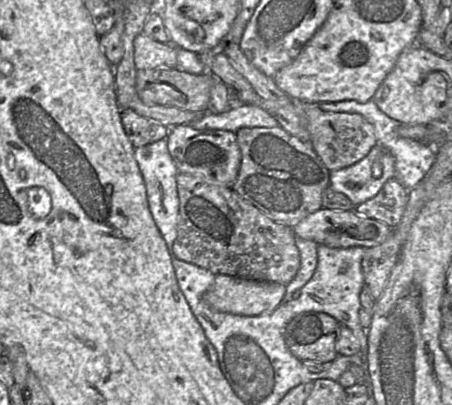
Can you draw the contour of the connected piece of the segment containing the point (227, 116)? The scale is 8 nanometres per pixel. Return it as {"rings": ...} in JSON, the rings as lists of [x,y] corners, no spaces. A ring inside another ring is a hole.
{"rings":[[[242,105],[237,108],[230,108],[229,110],[220,114],[203,113],[199,118],[190,124],[181,125],[191,125],[195,129],[219,129],[236,133],[240,128],[243,127],[275,127],[279,124],[271,115],[260,107],[253,105]]]}

